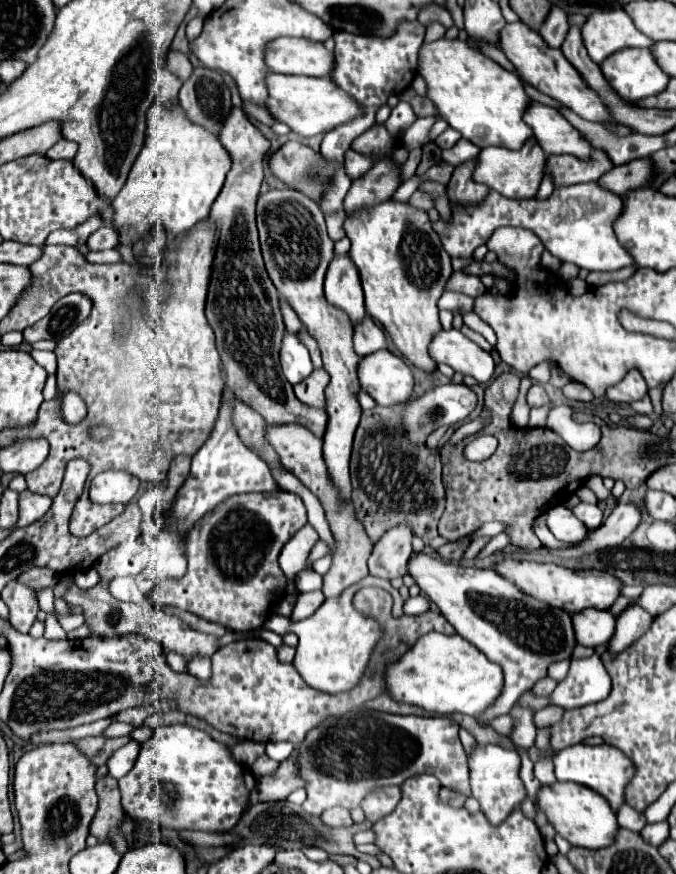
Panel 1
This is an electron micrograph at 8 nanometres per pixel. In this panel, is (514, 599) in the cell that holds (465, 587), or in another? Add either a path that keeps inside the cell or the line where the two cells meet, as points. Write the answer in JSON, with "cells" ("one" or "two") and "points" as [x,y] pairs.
{"cells":"one","points":[[509,592]]}

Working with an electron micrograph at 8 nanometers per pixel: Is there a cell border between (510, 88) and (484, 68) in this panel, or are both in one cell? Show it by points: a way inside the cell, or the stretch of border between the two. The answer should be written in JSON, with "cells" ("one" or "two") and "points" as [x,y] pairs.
{"cells":"one","points":[[494,83]]}

